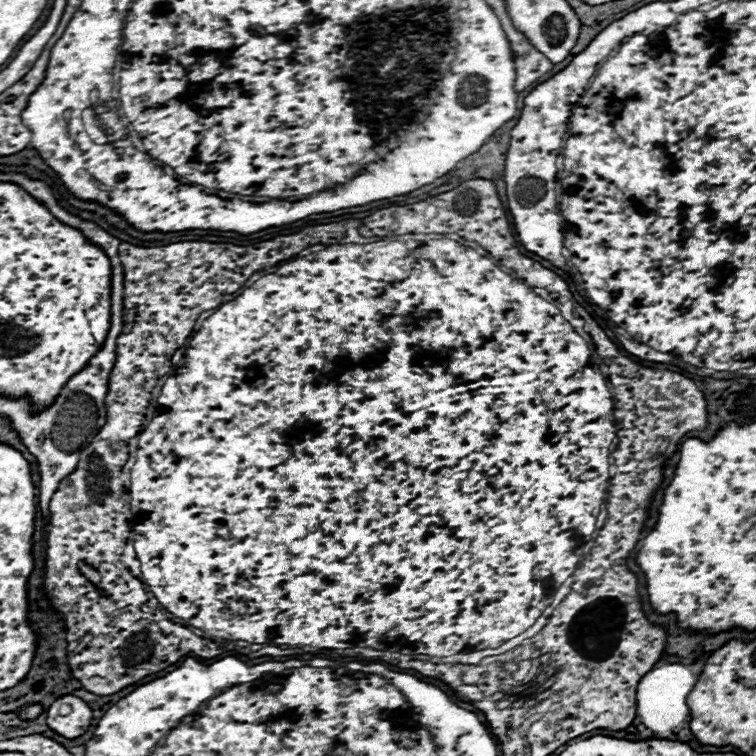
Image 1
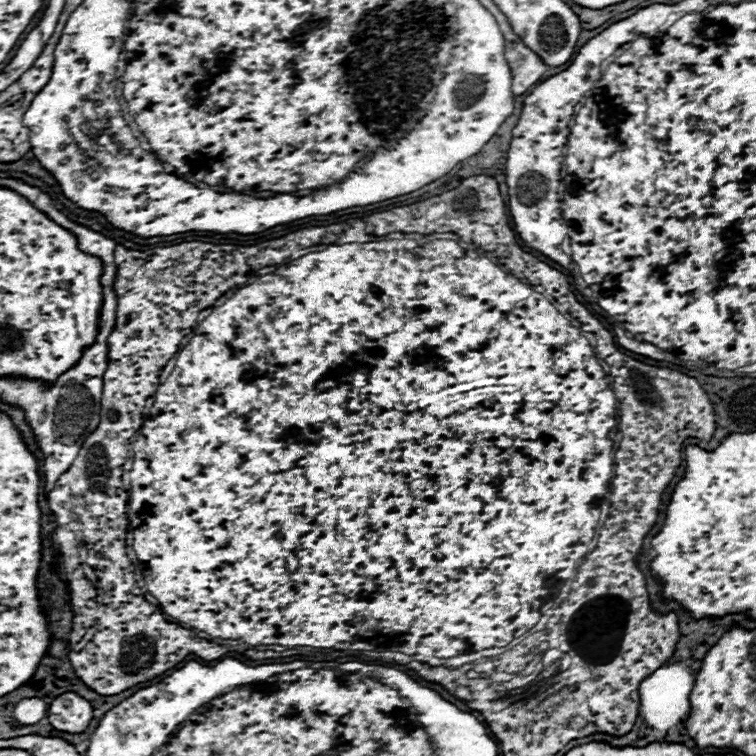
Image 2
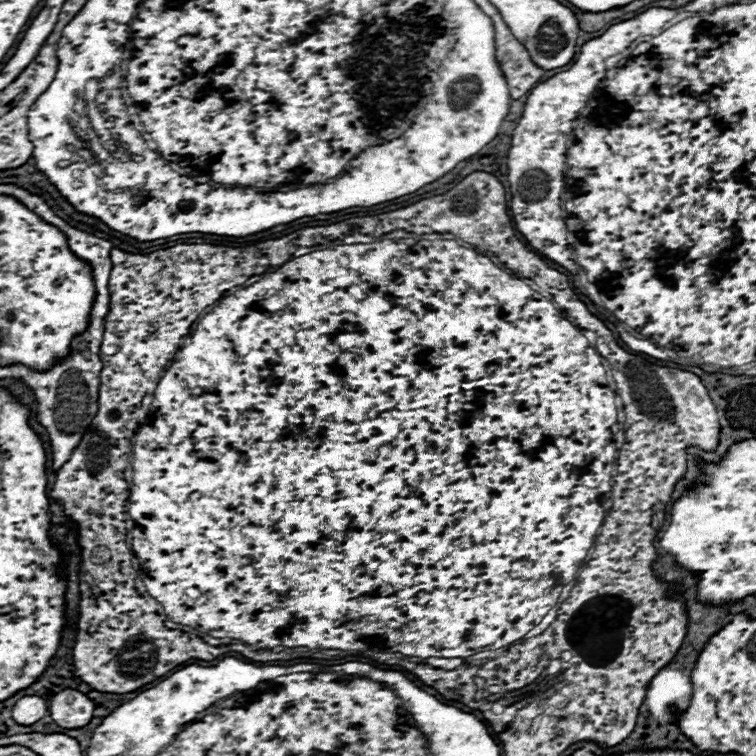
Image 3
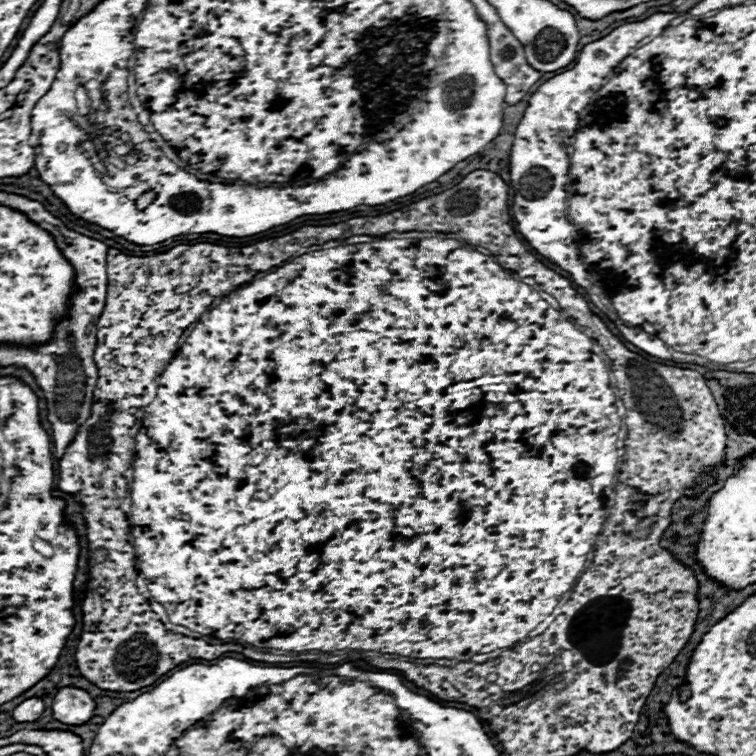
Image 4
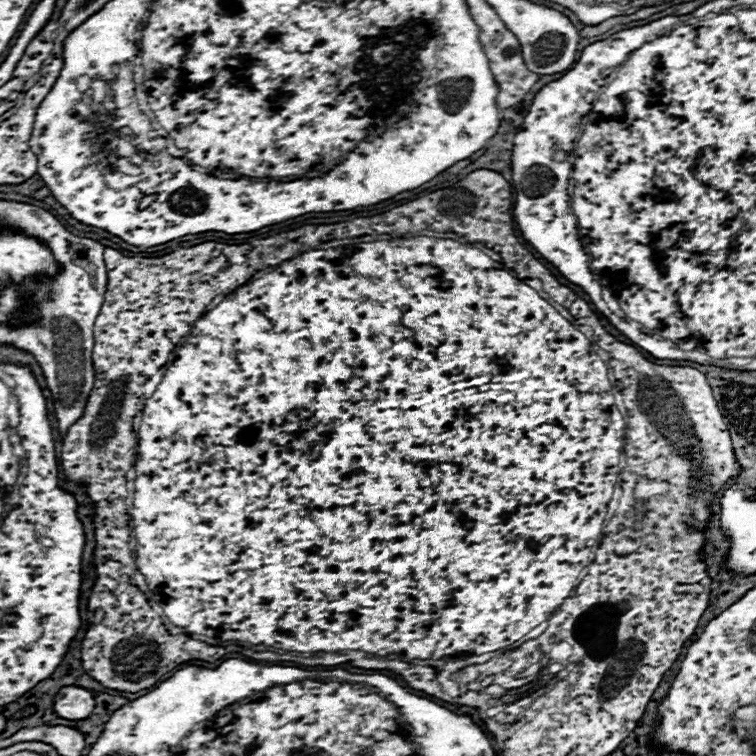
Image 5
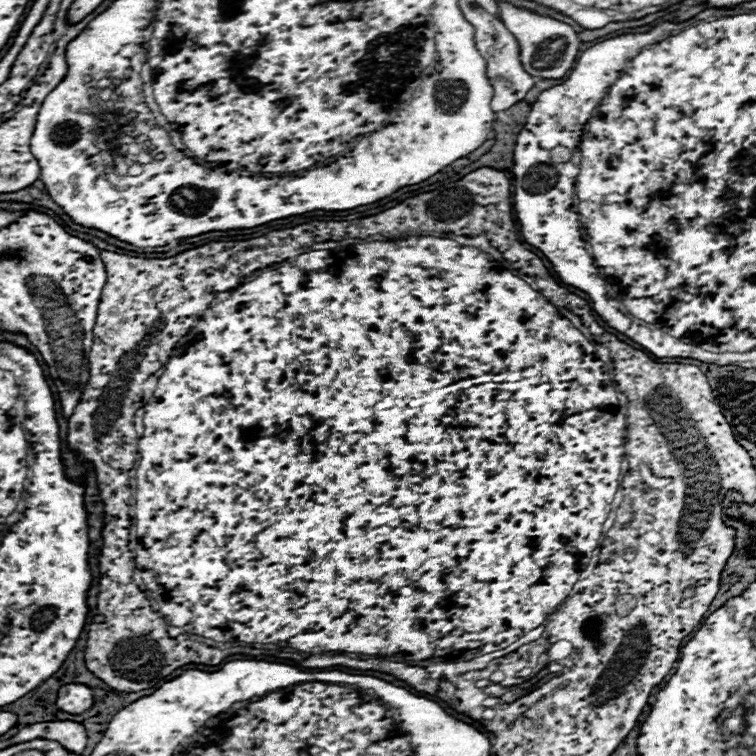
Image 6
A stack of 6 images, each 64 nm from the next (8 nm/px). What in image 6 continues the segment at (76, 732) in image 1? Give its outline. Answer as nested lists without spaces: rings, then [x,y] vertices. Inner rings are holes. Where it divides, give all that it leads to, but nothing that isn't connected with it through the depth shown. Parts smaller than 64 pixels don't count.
[[[66,684],[58,690],[58,708],[68,714],[80,714],[94,704],[92,688],[86,684]]]

